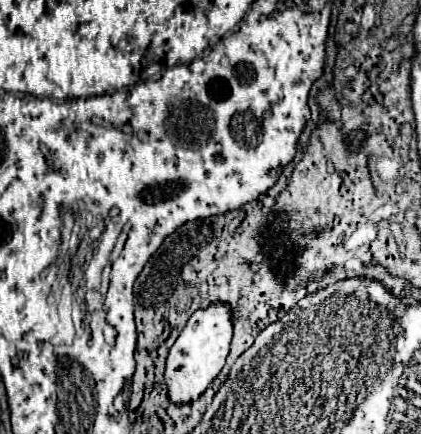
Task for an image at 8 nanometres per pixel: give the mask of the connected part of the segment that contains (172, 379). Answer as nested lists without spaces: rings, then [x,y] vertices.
[[[214,302],[208,308],[196,310],[180,332],[178,340],[170,348],[166,360],[166,384],[170,390],[170,400],[176,404],[194,402],[212,384],[212,380],[222,370],[226,356],[230,352],[232,340],[232,308],[226,302]]]

